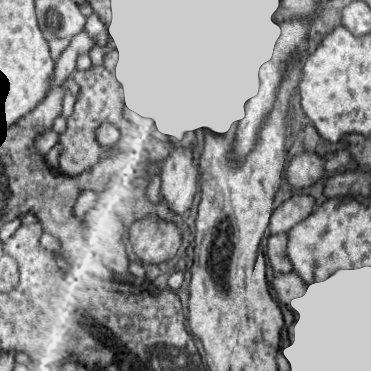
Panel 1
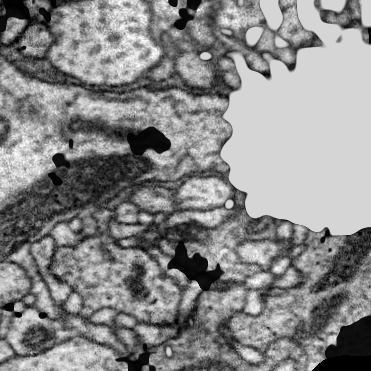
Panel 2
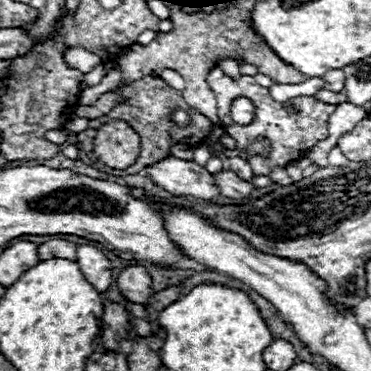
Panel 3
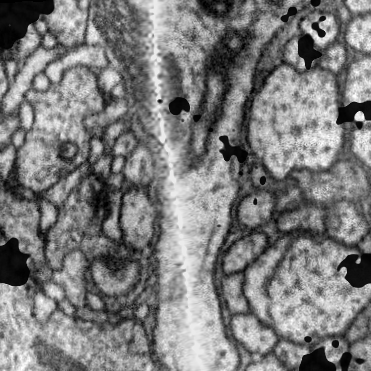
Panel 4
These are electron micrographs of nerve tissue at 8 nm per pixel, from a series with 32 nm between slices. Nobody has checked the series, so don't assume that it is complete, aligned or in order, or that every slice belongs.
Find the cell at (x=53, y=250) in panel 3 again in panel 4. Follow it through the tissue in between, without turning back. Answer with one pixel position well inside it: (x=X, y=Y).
(x=232, y=293)

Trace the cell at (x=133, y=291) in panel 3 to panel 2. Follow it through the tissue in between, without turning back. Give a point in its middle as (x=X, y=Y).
(x=199, y=73)

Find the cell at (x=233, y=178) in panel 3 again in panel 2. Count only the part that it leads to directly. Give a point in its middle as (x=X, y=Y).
(x=152, y=199)

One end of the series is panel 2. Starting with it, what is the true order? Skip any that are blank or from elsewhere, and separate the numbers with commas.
2, 4, 1, 3

